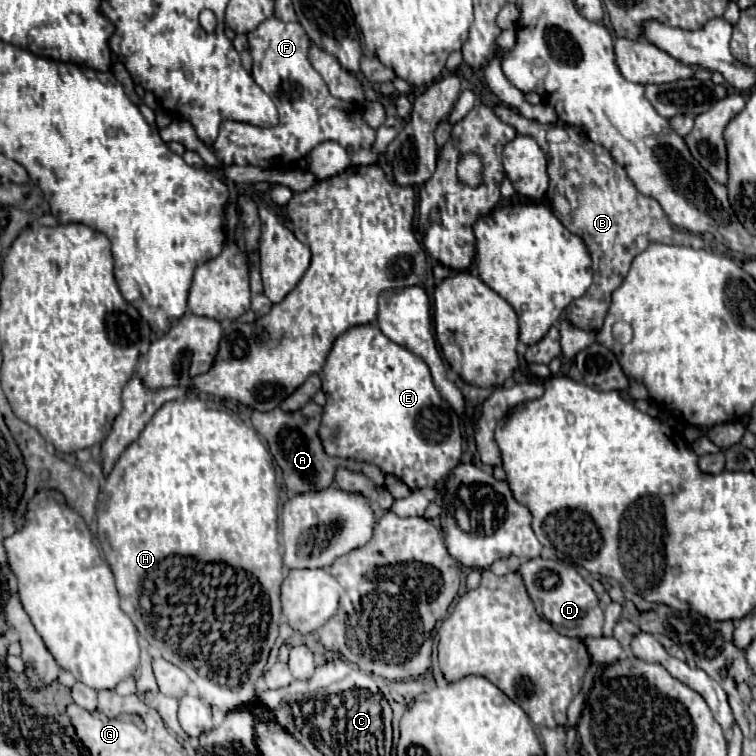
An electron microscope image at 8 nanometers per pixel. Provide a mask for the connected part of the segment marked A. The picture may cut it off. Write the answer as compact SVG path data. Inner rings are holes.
M312 400L294 414L286 414L280 408L274 408L272 412L258 412L258 410L252 412L252 424L264 436L264 440L270 446L270 452L272 452L274 460L282 468L288 492L290 494L304 494L304 492L314 492L314 490L326 490L334 484L334 476L336 476L338 468L346 468L350 472L364 474L378 488L382 488L384 486L384 474L380 472L378 466L364 464L364 462L354 462L354 460L330 458L324 452L324 448L320 444L320 438L318 438L320 416L322 416L322 408Z

